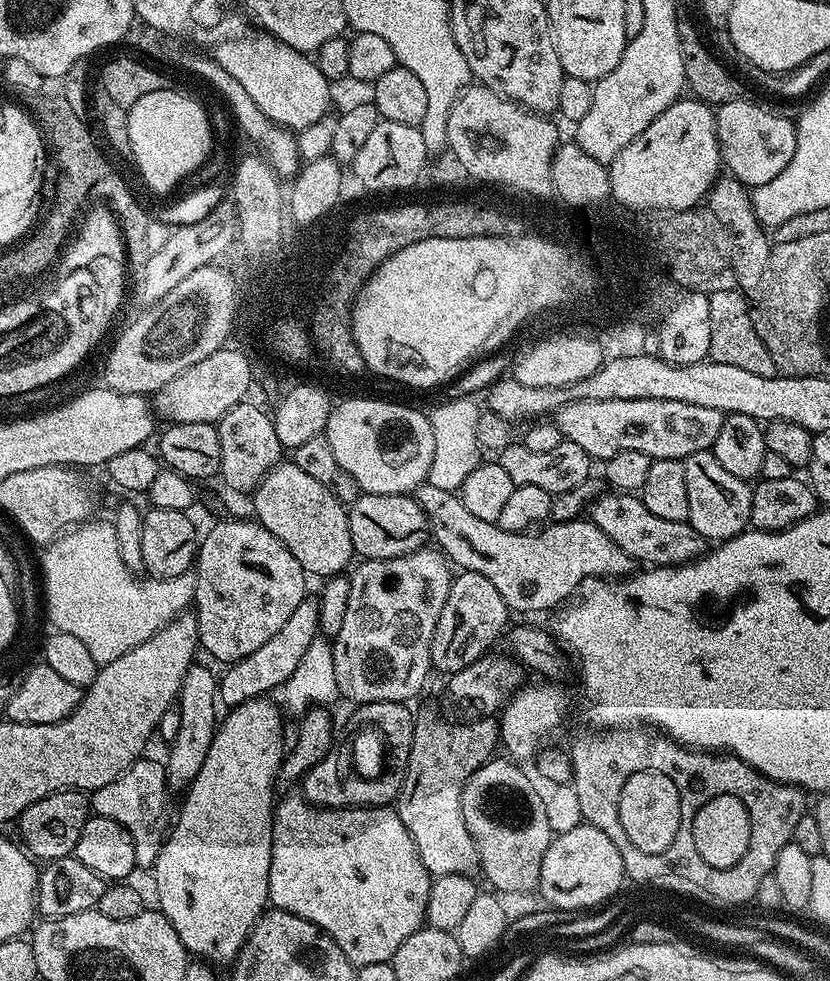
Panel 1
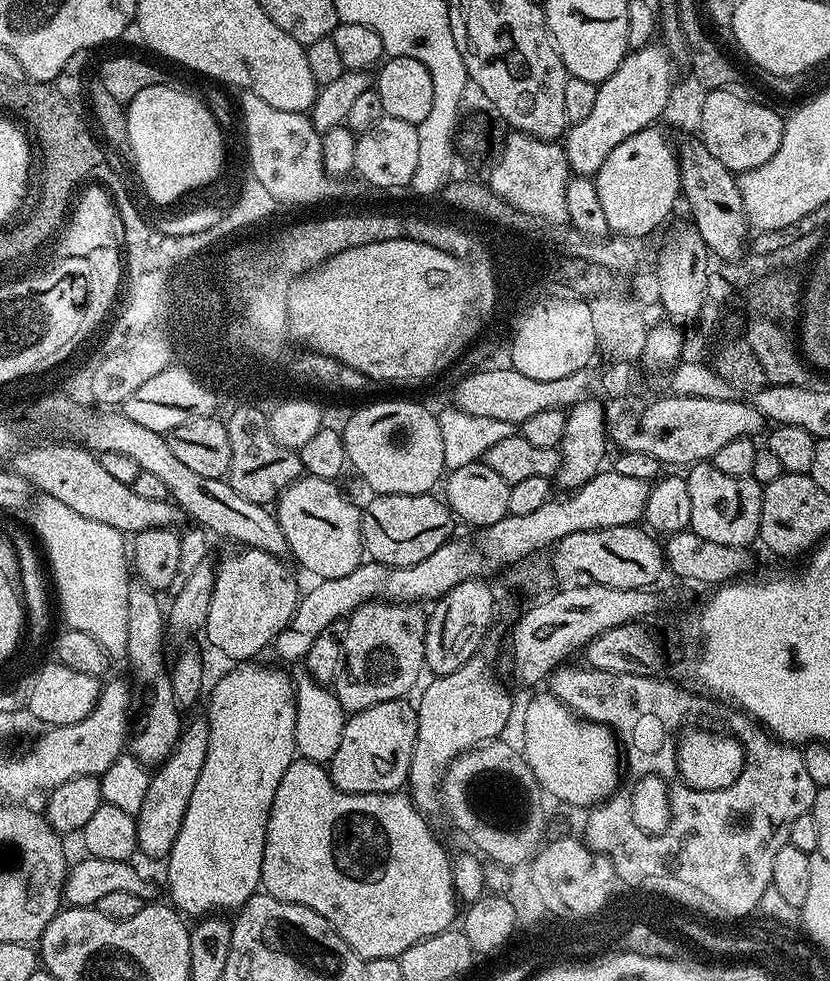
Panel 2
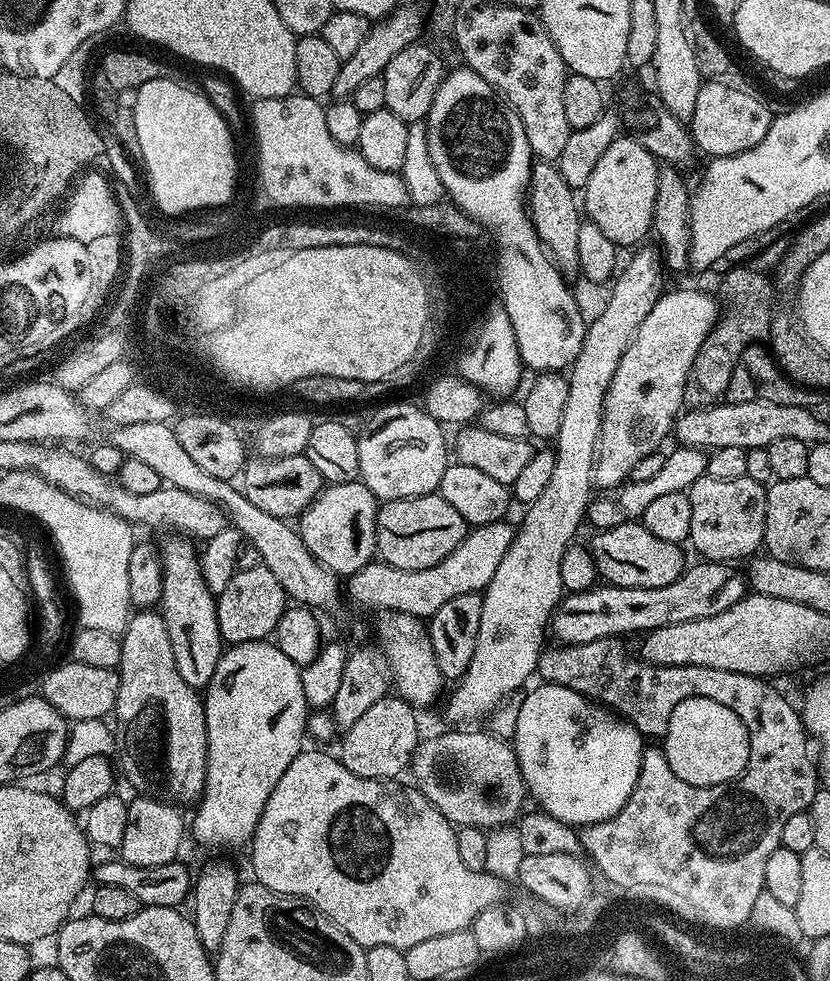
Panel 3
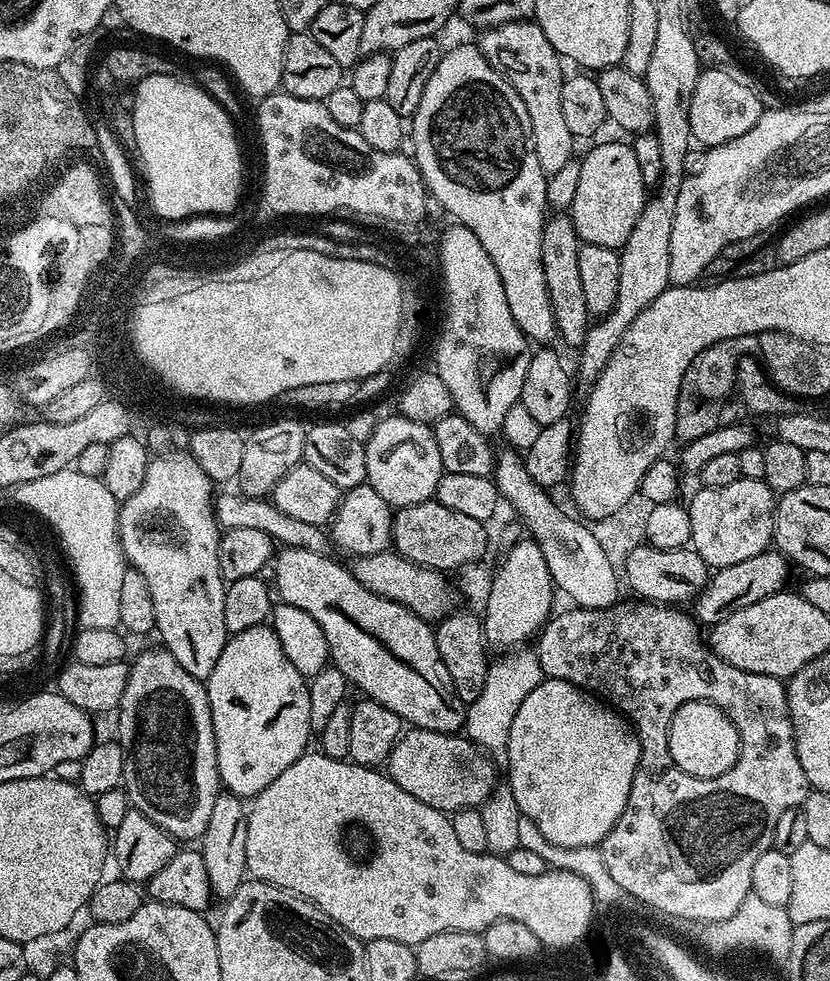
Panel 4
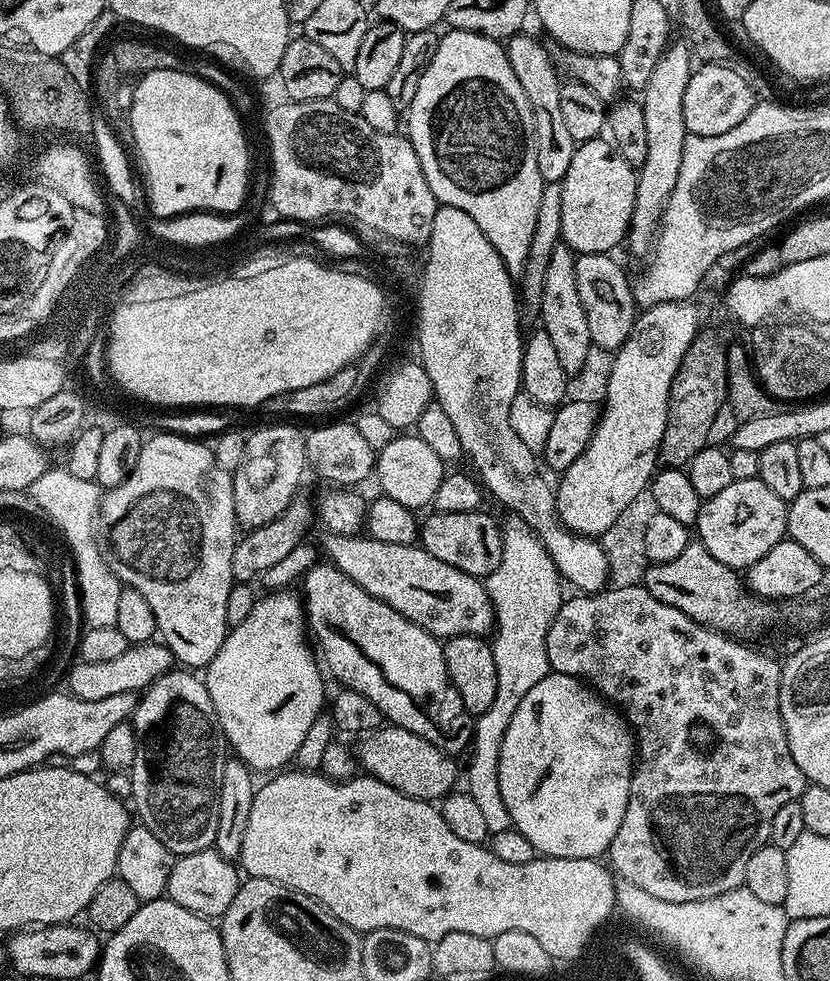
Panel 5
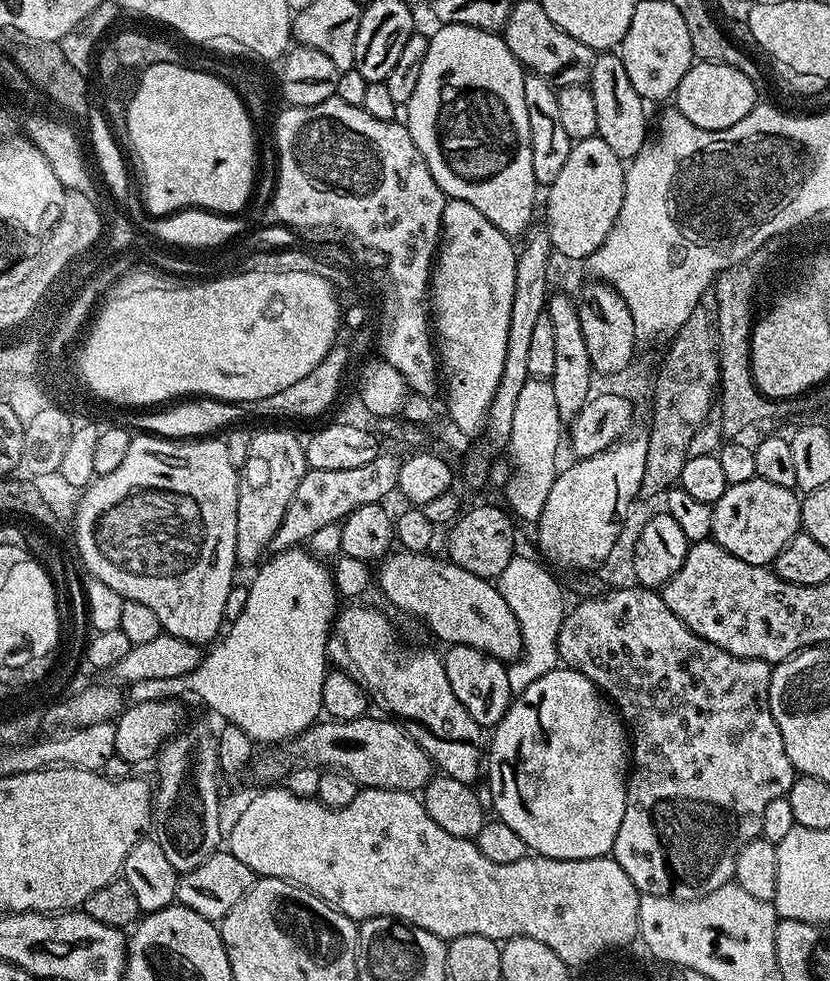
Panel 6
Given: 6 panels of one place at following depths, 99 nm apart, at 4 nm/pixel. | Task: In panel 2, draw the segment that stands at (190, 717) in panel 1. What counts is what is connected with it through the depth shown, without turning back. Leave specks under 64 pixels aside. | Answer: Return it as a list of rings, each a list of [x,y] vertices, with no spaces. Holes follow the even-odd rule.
[[[207,719],[192,720],[180,729],[180,737],[171,755],[151,773],[149,789],[146,790],[142,806],[134,814],[136,818],[136,846],[148,856],[167,858],[178,830],[182,830],[182,818],[190,806],[190,794],[198,786],[198,774],[202,774],[202,762],[206,762],[206,750],[210,742]]]

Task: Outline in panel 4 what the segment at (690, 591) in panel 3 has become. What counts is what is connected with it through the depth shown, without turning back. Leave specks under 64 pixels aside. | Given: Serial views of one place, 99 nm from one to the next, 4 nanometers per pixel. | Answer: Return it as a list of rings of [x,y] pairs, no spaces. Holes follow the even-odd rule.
[[[769,550],[762,554],[754,554],[754,558],[746,558],[742,562],[734,562],[734,566],[715,569],[708,577],[708,584],[694,601],[694,616],[701,625],[711,626],[722,622],[722,618],[730,618],[734,610],[742,610],[742,606],[754,606],[754,602],[762,602],[762,598],[770,598],[770,594],[785,591],[788,580],[790,561],[779,550]]]

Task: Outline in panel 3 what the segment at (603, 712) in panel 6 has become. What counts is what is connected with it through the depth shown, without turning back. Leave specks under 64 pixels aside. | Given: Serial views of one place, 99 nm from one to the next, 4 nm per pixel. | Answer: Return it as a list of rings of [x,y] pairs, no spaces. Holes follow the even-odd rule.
[[[540,682],[537,683],[537,685],[537,688],[534,689],[524,701],[519,701],[516,734],[514,737],[518,766],[522,770],[522,778],[524,779],[527,795],[531,797],[531,799],[533,796],[533,798],[540,803],[537,804],[539,811],[549,812],[558,822],[564,822],[573,826],[597,824],[603,820],[610,819],[611,816],[616,816],[622,810],[622,806],[626,806],[626,802],[638,782],[640,766],[644,760],[644,750],[646,747],[645,739],[631,722],[624,719],[623,716],[609,710],[605,705],[594,700],[589,700],[587,696],[578,694],[566,686],[558,686],[557,684],[549,684],[547,682]]]

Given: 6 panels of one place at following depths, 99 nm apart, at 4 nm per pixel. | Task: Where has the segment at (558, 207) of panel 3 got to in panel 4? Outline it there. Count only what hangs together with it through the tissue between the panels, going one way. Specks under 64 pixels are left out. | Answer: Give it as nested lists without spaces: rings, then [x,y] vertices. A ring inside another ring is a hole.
[[[552,214],[545,219],[542,230],[542,274],[546,274],[546,290],[550,290],[550,306],[554,310],[554,322],[559,339],[568,344],[579,346],[584,343],[590,327],[590,313],[586,306],[586,298],[582,291],[582,277],[578,271],[578,250],[582,241],[574,230],[574,222],[571,215]]]

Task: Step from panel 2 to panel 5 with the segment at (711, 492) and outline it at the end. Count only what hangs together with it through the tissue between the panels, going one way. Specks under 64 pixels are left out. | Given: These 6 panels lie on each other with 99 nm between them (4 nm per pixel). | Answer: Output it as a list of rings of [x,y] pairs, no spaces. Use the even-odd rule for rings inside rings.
[[[759,478],[754,480],[733,480],[730,486],[726,486],[726,490],[722,490],[719,494],[714,494],[713,496],[707,497],[701,503],[700,513],[698,514],[698,518],[696,519],[696,523],[694,525],[694,532],[698,535],[699,543],[702,543],[706,546],[706,550],[710,550],[710,554],[714,554],[714,558],[718,558],[718,562],[726,562],[726,566],[730,566],[731,568],[737,570],[746,570],[750,567],[754,562],[758,562],[758,558],[763,558],[773,546],[778,546],[778,542],[780,540],[785,539],[787,530],[788,530],[788,506],[789,501],[783,500],[782,498],[778,498],[778,494],[774,494],[763,482],[759,480]]]

